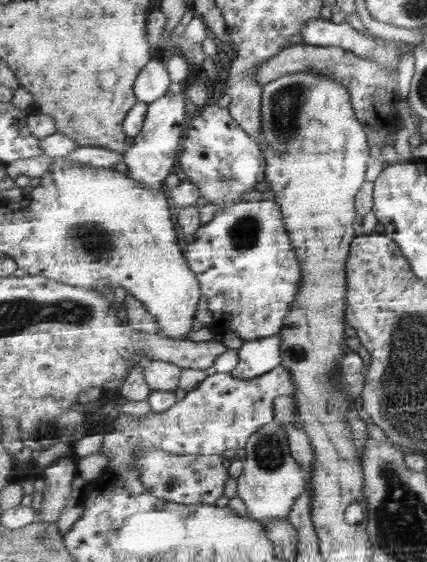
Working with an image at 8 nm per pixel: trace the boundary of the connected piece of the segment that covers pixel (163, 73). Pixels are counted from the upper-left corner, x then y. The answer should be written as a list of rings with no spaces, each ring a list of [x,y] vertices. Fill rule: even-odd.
[[[151,59],[151,62],[137,77],[134,91],[137,100],[149,105],[168,94],[172,78],[170,77],[165,59]]]

